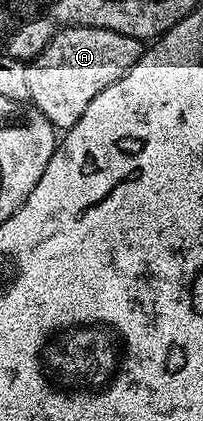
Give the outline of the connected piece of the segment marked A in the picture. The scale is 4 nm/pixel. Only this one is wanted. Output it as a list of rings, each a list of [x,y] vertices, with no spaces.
[[[75,25],[59,28],[54,34],[52,43],[48,43],[48,47],[44,47],[44,51],[40,51],[40,55],[36,55],[27,64],[29,104],[39,109],[52,122],[55,130],[70,129],[78,122],[80,115],[84,115],[88,103],[92,103],[92,99],[96,99],[96,95],[100,95],[104,87],[116,83],[116,79],[124,76],[142,58],[143,52],[143,42],[128,35],[116,35],[116,31]]]

